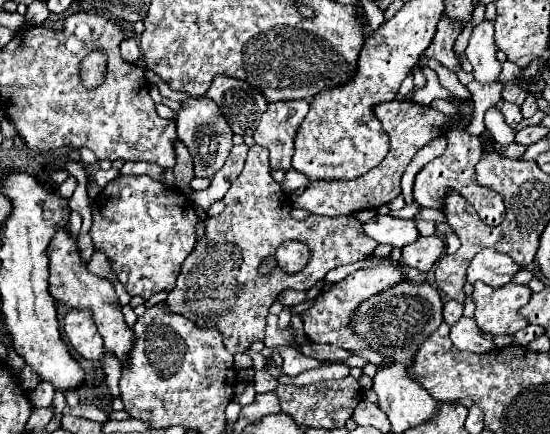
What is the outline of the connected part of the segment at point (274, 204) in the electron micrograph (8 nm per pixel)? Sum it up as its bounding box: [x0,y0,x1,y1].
[167,144,377,354]

